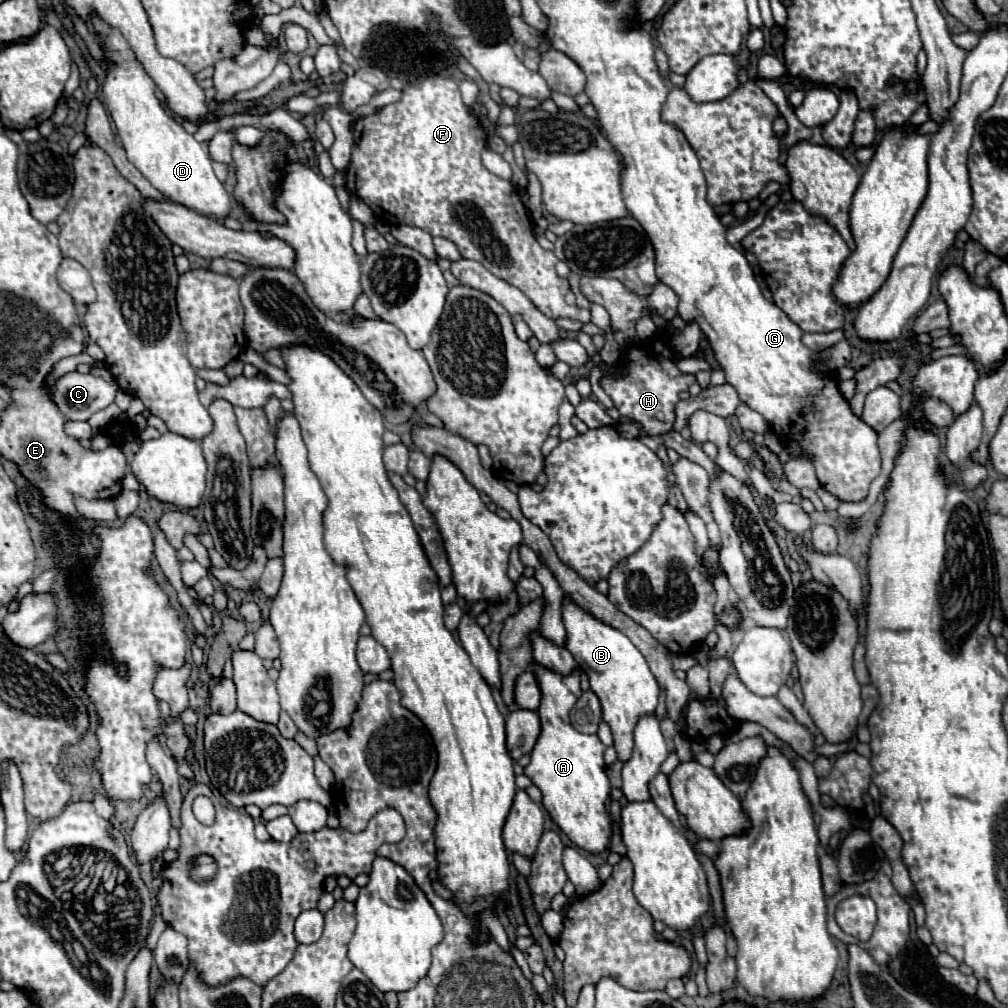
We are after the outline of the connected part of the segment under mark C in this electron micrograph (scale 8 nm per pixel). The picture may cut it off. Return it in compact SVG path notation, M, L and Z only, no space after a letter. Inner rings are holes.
M69 372L55 382L53 402L69 420L89 420L97 410L107 408L119 386L91 374Z

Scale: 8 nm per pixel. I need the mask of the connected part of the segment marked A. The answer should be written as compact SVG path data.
M533 664L533 674L537 674L541 690L541 706L537 710L541 720L541 734L531 752L531 762L523 774L531 778L531 782L541 790L545 810L573 844L585 852L603 852L611 836L607 810L611 784L603 762L605 746L597 734L577 732L569 722L569 710L581 696L581 668L577 666L571 674L561 676L545 666Z

